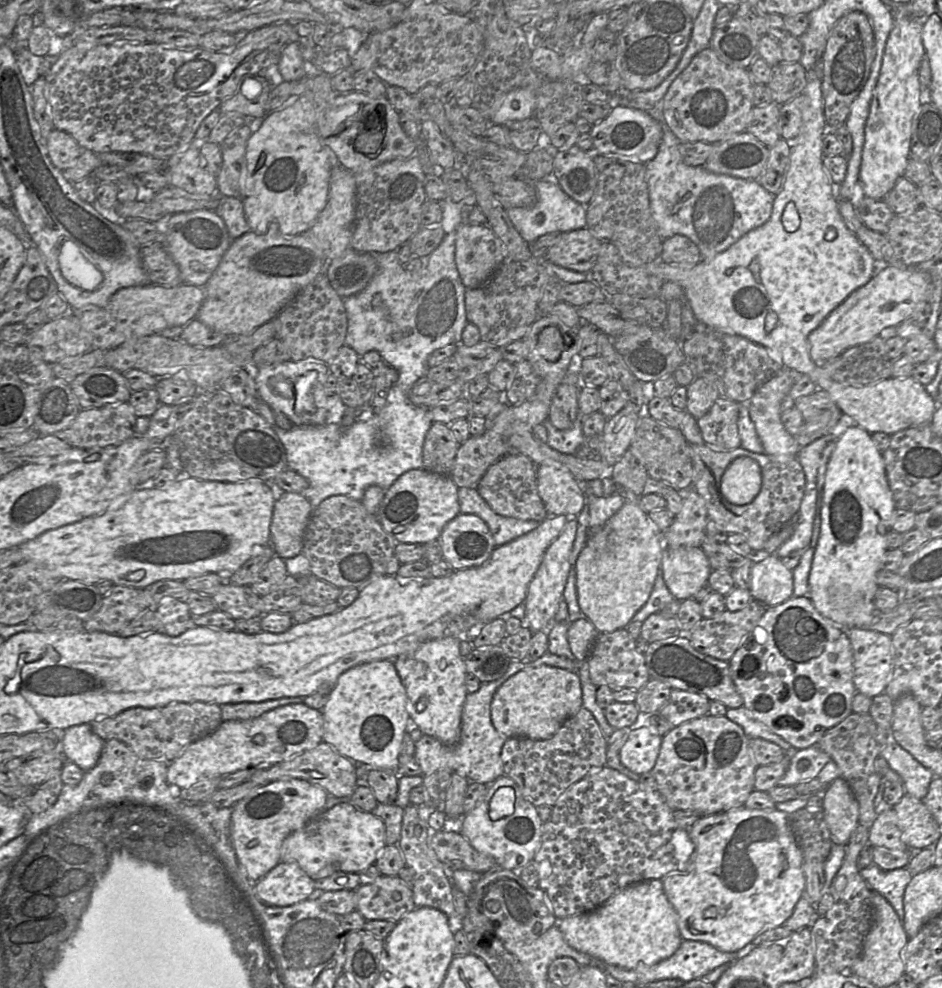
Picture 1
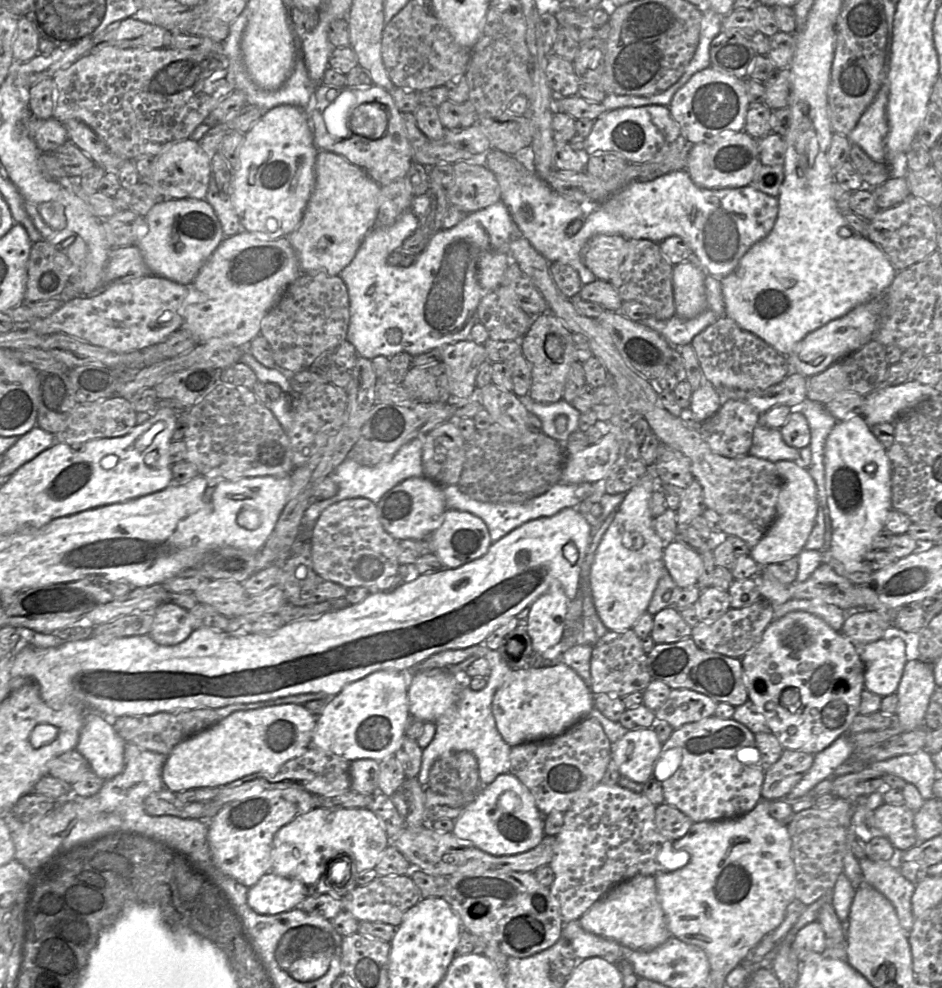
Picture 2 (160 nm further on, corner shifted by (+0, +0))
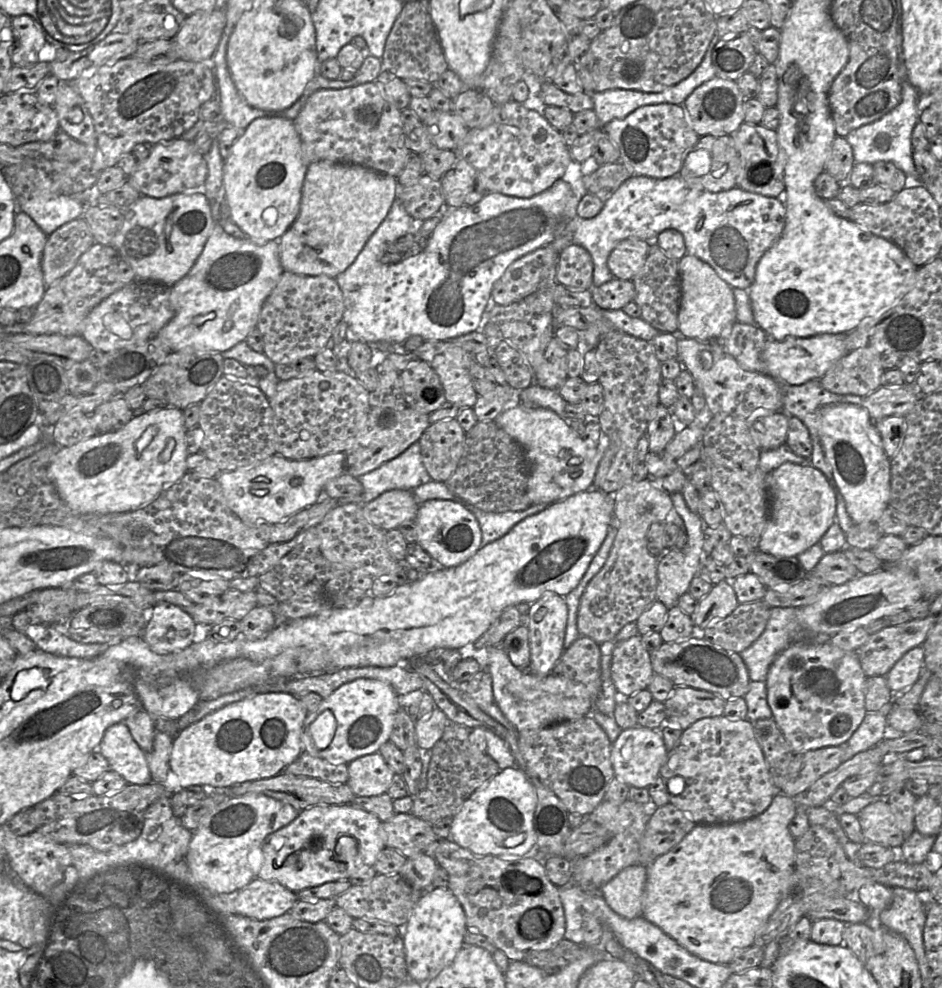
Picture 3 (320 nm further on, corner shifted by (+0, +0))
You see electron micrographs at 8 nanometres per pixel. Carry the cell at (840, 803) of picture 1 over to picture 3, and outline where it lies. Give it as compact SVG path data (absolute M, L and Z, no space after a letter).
M868 883L855 893L855 899L871 912L870 917L864 923L868 924L873 930L877 930L882 926L879 921L879 914L891 904L893 888L878 883Z

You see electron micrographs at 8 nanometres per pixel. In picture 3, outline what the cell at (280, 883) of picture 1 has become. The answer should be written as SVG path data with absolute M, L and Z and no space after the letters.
M255 878L241 890L234 892L234 913L268 920L291 910L298 901L296 893L275 881Z

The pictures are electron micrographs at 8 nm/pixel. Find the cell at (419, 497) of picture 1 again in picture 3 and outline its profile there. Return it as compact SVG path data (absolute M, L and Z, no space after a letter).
M389 490L364 505L365 517L387 532L406 521L414 521L419 504L410 490Z

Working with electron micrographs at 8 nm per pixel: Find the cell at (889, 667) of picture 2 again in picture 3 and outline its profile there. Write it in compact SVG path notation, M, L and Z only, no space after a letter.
M917 646L906 652L885 675L890 690L904 692L920 677L924 669L924 651Z

